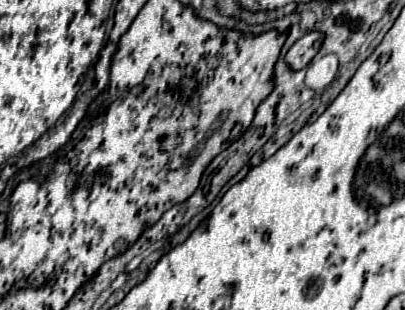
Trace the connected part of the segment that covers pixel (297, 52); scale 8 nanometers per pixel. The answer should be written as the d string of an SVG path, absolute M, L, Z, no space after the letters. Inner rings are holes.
M309 31L305 37L301 37L285 55L285 63L293 69L299 71L303 67L307 67L311 63L311 59L317 55L317 51L321 49L321 41L323 41L323 33L319 31Z

